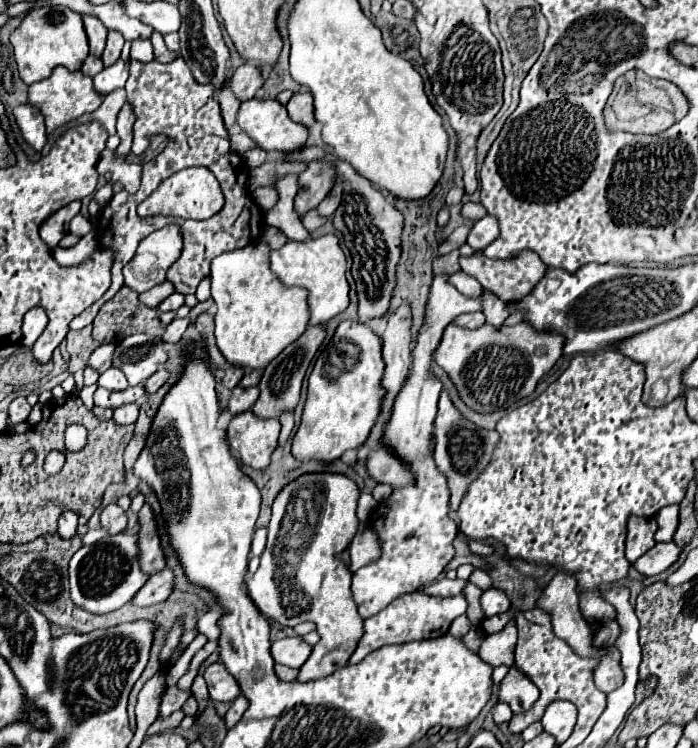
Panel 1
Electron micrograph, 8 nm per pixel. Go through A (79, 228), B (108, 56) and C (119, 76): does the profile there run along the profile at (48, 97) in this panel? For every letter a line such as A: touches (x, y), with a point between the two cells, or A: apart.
A: apart
B: apart
C: touches (95, 89)

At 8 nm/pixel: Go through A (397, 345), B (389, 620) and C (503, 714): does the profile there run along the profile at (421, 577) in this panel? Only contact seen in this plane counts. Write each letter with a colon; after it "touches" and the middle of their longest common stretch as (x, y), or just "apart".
A: touches (399, 391)
B: touches (392, 601)
C: apart

